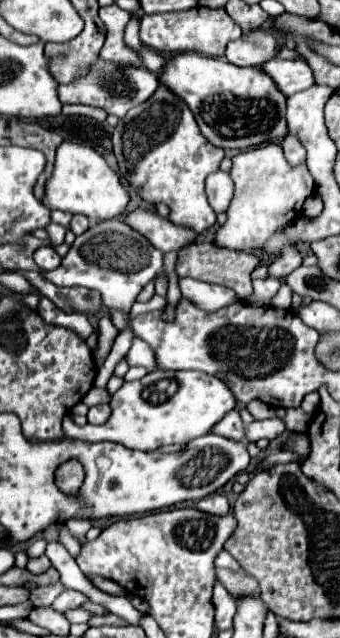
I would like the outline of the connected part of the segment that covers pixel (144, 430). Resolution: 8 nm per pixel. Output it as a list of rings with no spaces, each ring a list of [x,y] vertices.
[[[155,370],[135,382],[125,382],[111,398],[113,414],[103,426],[75,428],[73,420],[65,416],[63,432],[69,440],[101,442],[113,440],[133,450],[157,450],[167,444],[187,444],[199,436],[205,436],[227,412],[237,406],[231,388],[215,376],[205,372],[175,372]]]

